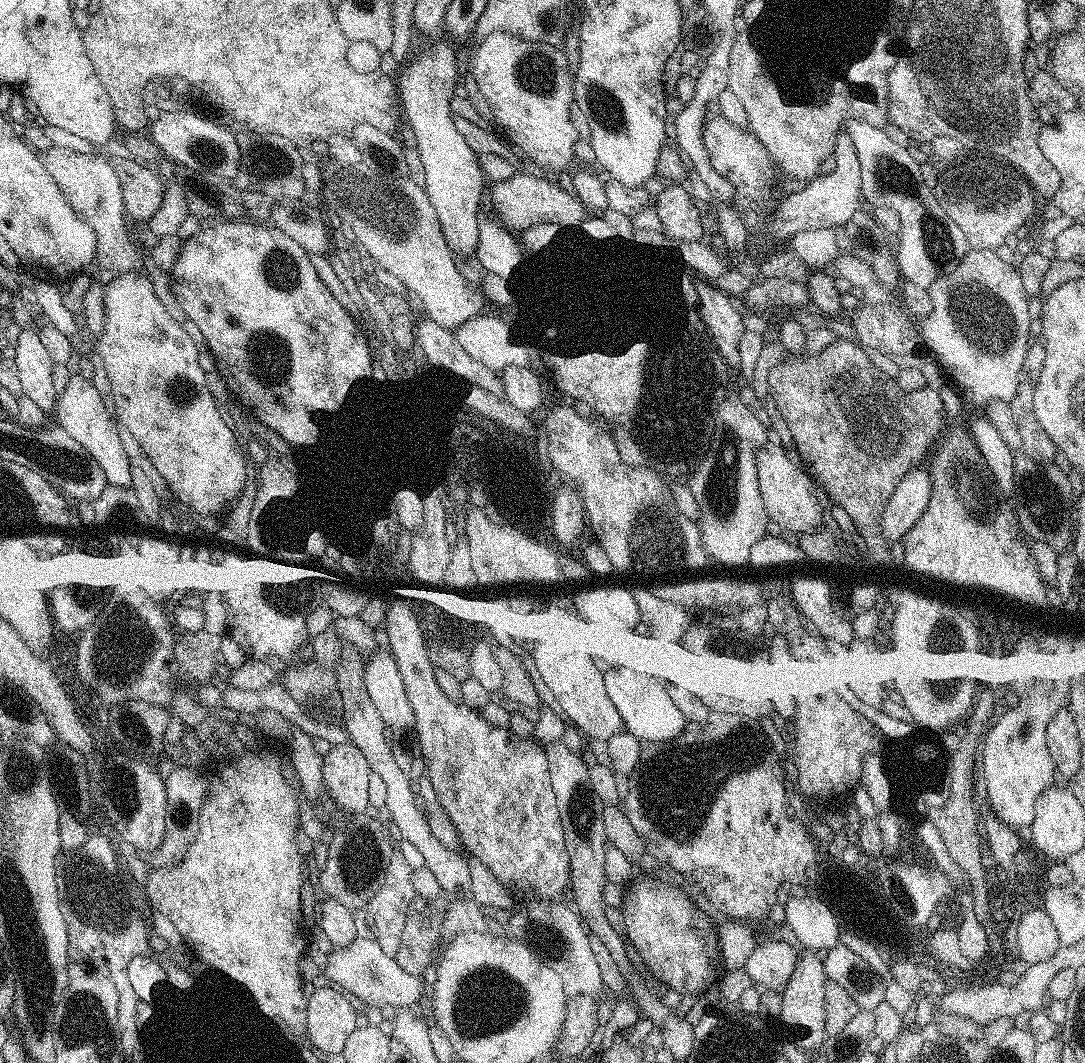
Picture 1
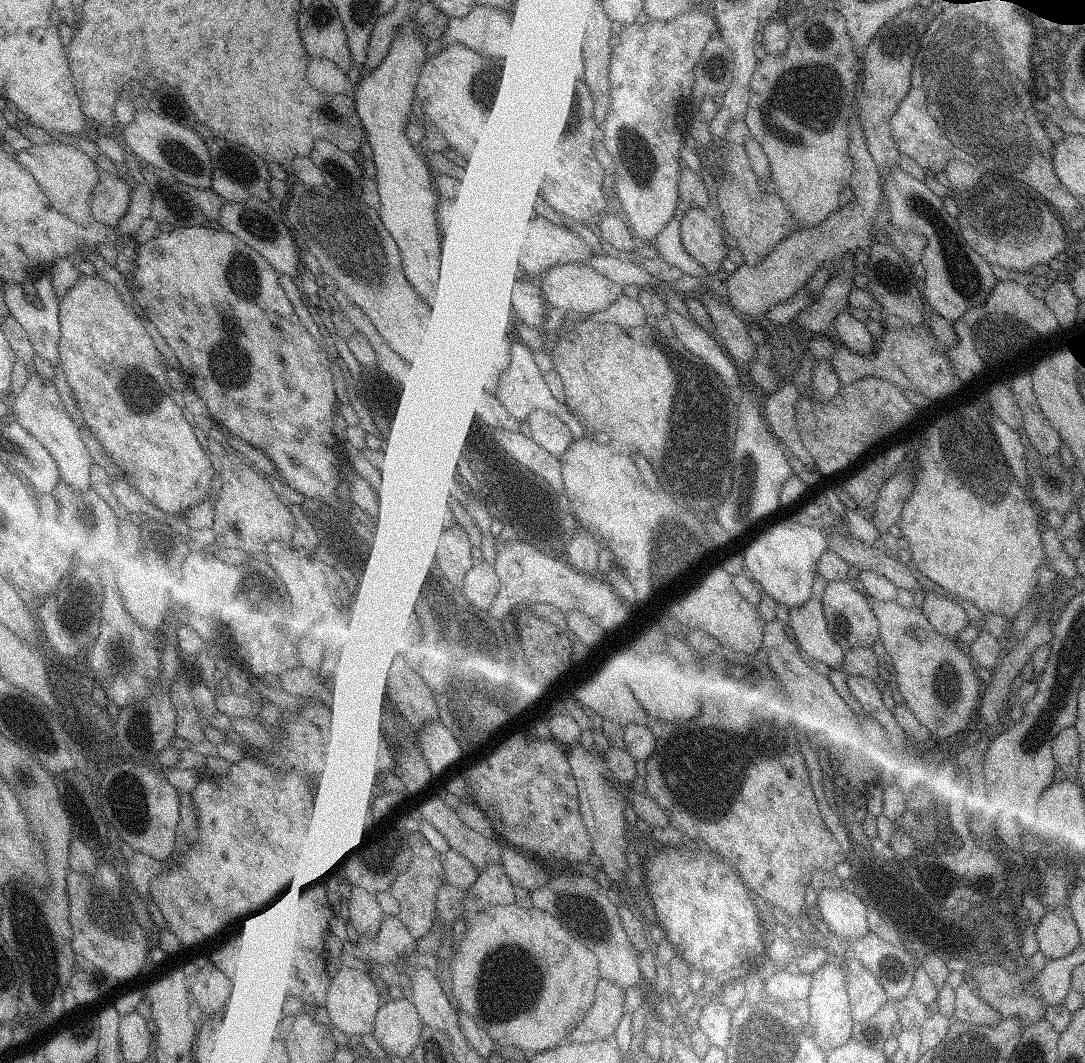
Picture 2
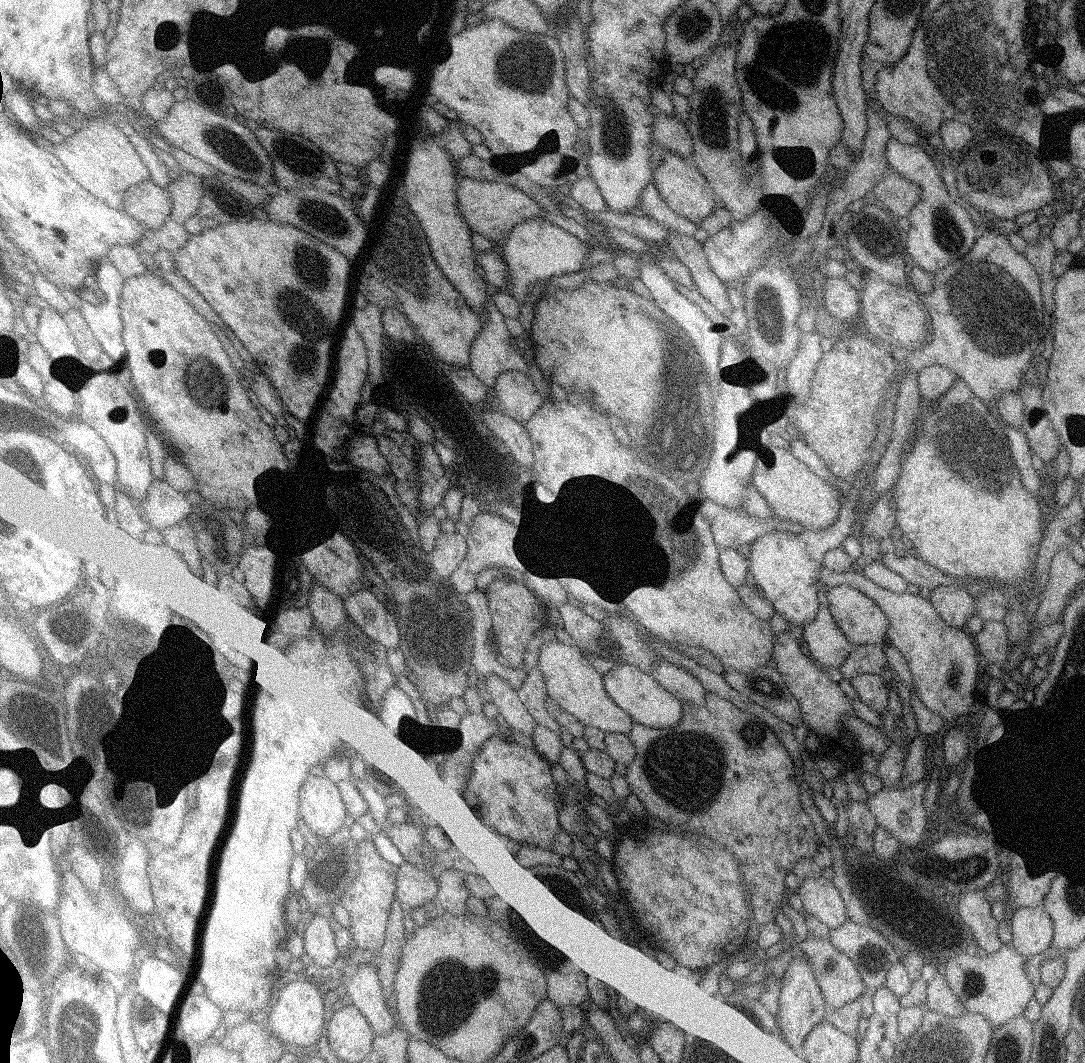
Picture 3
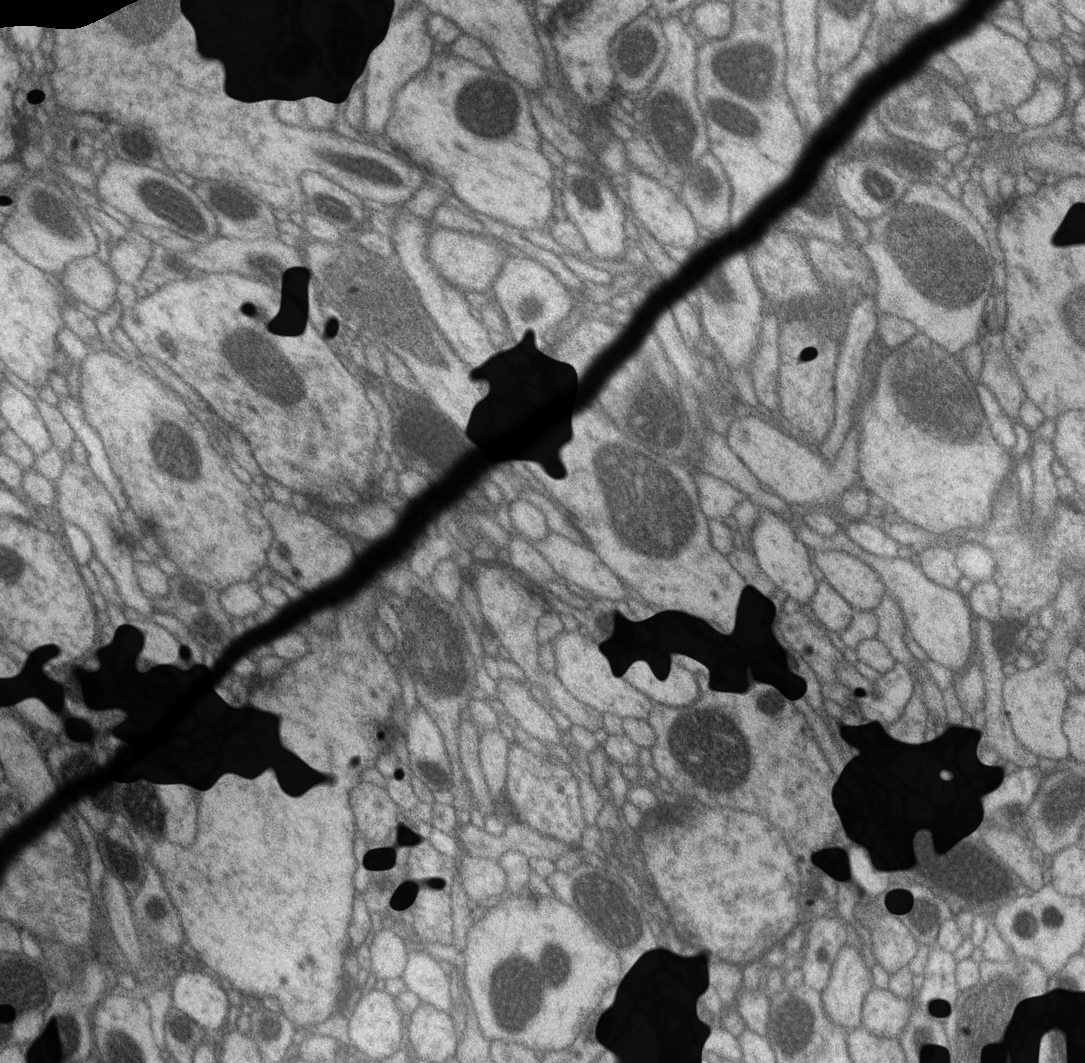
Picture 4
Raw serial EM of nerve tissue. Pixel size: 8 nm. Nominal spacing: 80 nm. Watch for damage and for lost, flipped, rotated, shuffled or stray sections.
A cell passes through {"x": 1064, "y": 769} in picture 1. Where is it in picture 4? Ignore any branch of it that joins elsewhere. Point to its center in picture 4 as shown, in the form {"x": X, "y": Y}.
{"x": 1079, "y": 668}

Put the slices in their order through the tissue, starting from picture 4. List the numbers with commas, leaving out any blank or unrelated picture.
4, 3, 2, 1

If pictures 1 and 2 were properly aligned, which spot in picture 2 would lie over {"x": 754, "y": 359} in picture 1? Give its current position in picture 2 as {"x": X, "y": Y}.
{"x": 773, "y": 391}

